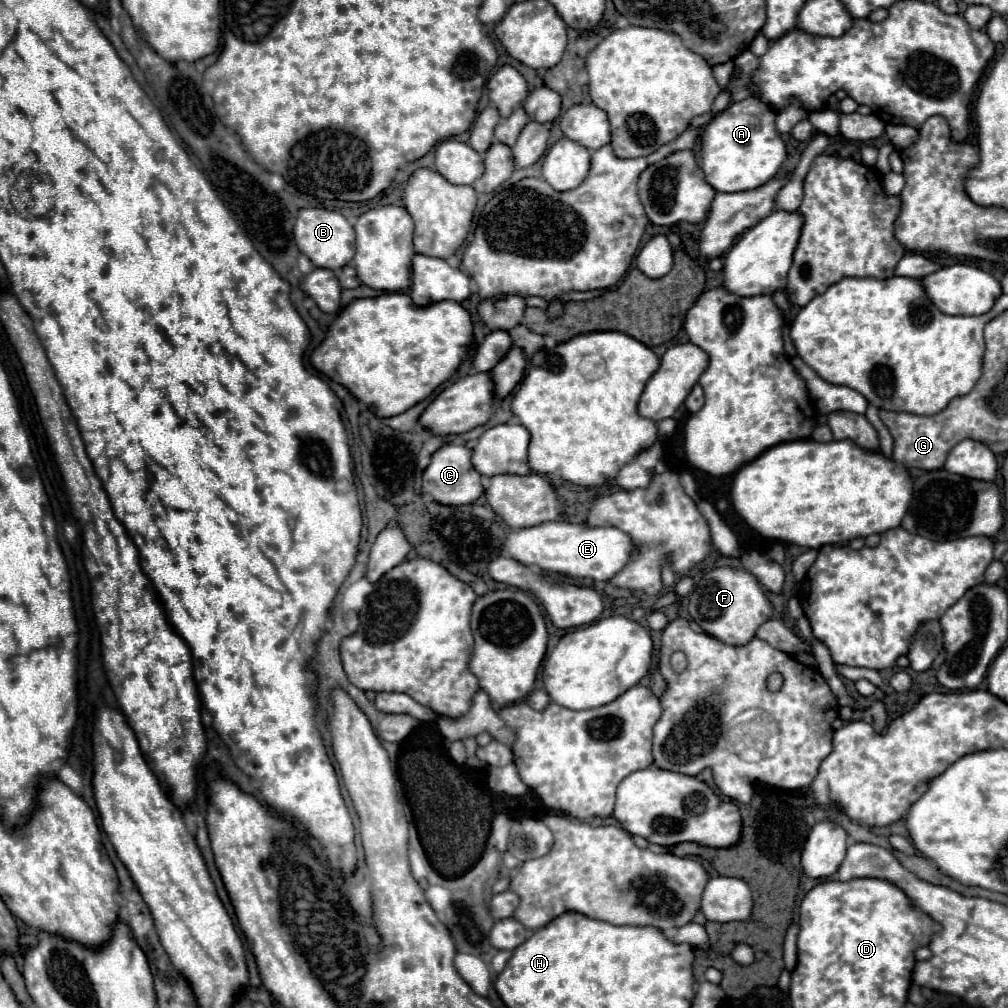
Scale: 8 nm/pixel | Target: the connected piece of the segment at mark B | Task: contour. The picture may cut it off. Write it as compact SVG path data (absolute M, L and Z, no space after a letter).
M303 208L297 214L297 224L293 228L293 238L297 248L319 268L339 270L347 266L355 256L355 232L347 218L335 210L325 208Z

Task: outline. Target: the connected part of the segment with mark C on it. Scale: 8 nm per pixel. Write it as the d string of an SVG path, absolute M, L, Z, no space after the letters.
M459 444L441 446L431 456L431 462L423 472L423 492L431 494L435 502L447 504L447 506L473 504L483 494L483 486L481 486L481 474L475 472L471 464L471 450Z

